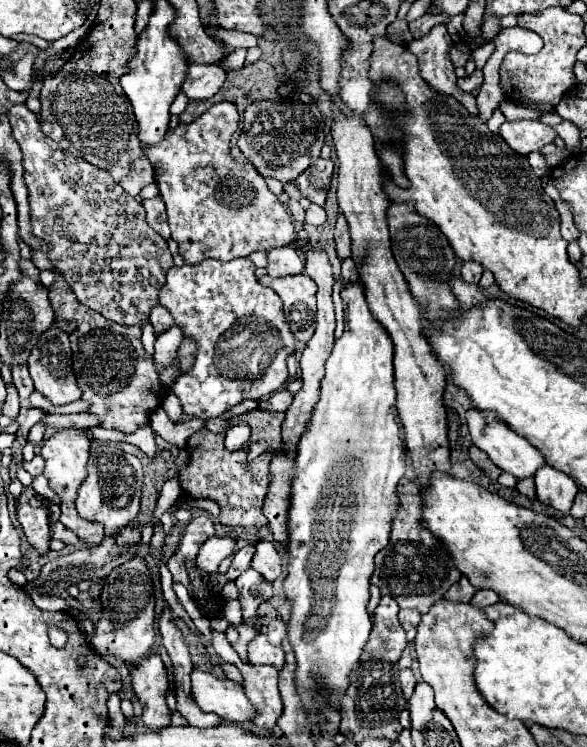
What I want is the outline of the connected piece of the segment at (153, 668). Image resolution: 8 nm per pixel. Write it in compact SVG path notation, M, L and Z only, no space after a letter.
M158 654L142 658L132 668L132 686L144 708L142 722L150 730L162 730L170 726L170 708L166 704L168 674Z

